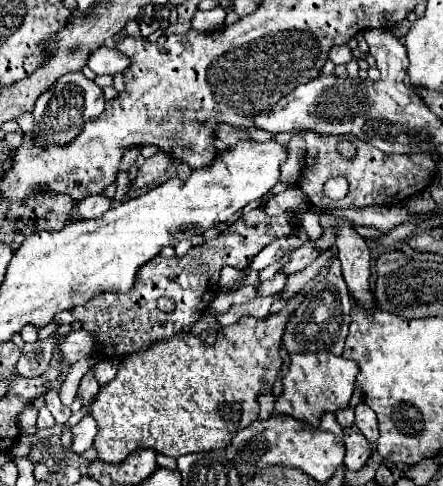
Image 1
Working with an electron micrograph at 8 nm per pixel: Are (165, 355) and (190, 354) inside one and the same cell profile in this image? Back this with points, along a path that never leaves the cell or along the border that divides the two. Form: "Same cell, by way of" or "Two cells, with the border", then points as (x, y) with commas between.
Same cell, by way of (172, 350)

